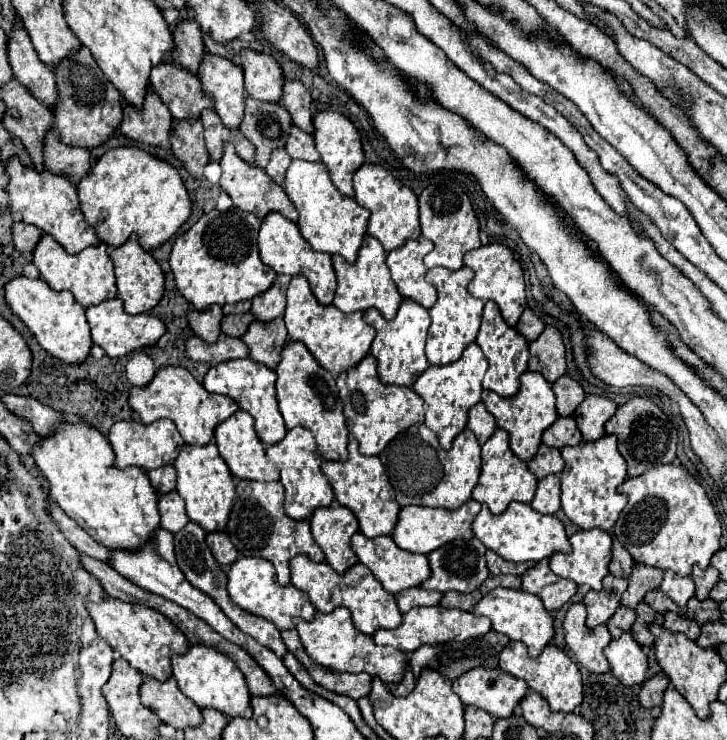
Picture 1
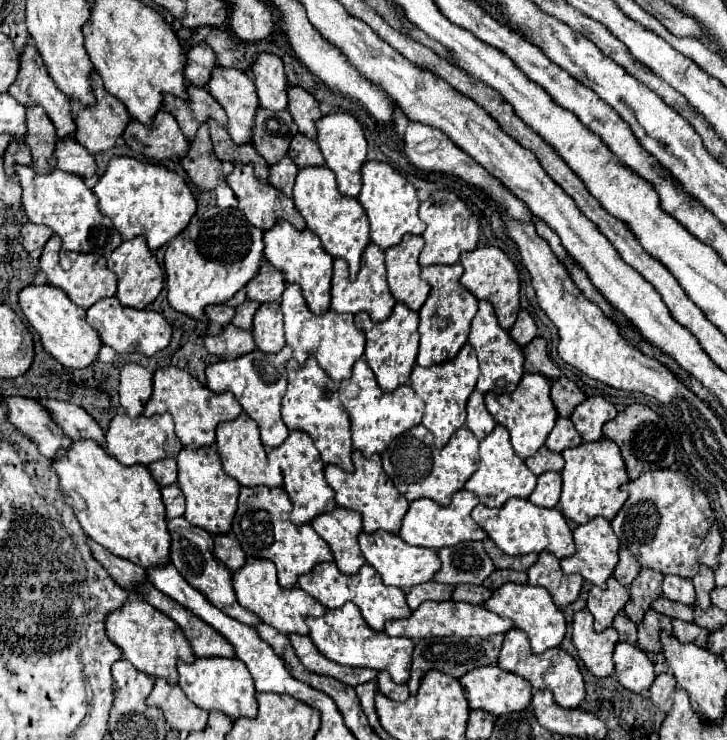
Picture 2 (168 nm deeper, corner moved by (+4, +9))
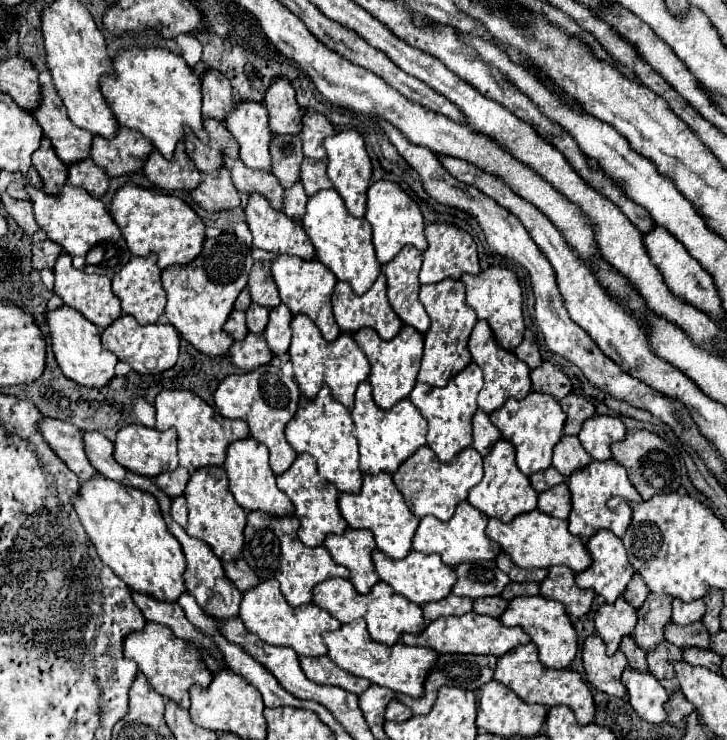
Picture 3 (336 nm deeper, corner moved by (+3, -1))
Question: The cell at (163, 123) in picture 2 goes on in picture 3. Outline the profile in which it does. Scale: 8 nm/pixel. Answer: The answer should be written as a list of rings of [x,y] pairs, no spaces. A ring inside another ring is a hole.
[[[183,141],[177,143],[173,159],[165,159],[157,149],[153,149],[143,163],[143,173],[153,185],[167,191],[191,191],[203,177],[203,173],[195,167],[193,159],[189,159],[189,155],[185,153]]]

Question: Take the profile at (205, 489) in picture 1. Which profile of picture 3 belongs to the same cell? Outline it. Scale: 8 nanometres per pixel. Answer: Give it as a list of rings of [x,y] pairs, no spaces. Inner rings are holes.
[[[201,467],[195,469],[189,477],[189,483],[185,487],[183,497],[187,499],[189,507],[189,523],[187,533],[191,537],[197,537],[205,541],[213,553],[223,561],[233,561],[239,557],[243,547],[243,527],[245,527],[245,509],[233,499],[229,487],[227,487],[227,475],[223,467]]]

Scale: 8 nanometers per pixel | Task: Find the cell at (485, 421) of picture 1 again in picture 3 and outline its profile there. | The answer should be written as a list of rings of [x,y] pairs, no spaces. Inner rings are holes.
[[[477,409],[473,415],[473,449],[477,449],[481,455],[487,455],[493,443],[497,443],[499,439],[501,439],[501,433],[497,431],[497,427],[493,427],[493,423],[489,421],[489,415]]]

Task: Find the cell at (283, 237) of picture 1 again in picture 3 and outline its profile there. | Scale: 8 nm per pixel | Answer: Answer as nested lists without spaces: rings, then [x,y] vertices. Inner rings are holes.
[[[277,255],[271,261],[271,273],[275,277],[275,283],[281,293],[281,301],[291,309],[291,313],[305,313],[321,331],[321,335],[327,341],[333,341],[341,329],[337,327],[333,313],[331,313],[331,293],[337,283],[337,277],[317,259],[305,261],[301,257],[291,257],[291,255]]]

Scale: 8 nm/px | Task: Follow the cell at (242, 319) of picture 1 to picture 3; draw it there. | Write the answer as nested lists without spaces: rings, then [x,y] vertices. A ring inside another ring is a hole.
[[[253,303],[245,311],[245,315],[247,315],[247,329],[249,329],[249,333],[263,333],[265,323],[269,321],[269,309]]]

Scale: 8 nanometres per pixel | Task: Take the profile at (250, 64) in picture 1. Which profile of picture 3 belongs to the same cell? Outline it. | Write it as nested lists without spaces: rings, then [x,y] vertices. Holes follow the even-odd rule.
[[[287,77],[273,79],[263,103],[269,111],[269,125],[273,133],[295,135],[301,131],[301,107],[295,101],[295,91]]]

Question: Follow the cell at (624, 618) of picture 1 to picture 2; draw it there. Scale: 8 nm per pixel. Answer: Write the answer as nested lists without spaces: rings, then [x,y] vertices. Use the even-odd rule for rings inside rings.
[[[620,613],[620,615],[614,619],[614,625],[612,625],[612,627],[618,631],[622,643],[632,643],[632,645],[638,643],[638,641],[636,641],[636,625],[634,625],[624,613]]]

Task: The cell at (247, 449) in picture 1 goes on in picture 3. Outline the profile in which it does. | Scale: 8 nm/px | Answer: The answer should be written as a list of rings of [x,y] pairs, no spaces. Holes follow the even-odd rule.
[[[249,435],[247,439],[239,439],[231,443],[227,449],[227,459],[223,463],[223,469],[229,475],[229,491],[233,493],[235,501],[247,511],[261,509],[273,515],[293,515],[291,499],[275,485],[275,473],[269,467],[267,447],[259,443],[255,437]]]

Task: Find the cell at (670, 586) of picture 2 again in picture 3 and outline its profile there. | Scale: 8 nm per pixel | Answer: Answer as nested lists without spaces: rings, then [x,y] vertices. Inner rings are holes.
[[[673,599],[673,621],[679,625],[689,625],[693,621],[699,621],[701,615],[705,613],[705,605],[701,599],[697,601],[681,601],[681,599]]]

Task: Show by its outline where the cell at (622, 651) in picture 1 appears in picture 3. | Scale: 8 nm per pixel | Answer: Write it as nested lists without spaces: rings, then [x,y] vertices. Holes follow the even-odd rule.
[[[627,667],[621,675],[621,681],[627,687],[627,697],[631,707],[639,713],[641,719],[649,723],[665,721],[667,713],[663,705],[669,699],[669,695],[651,673],[641,673],[637,669]]]

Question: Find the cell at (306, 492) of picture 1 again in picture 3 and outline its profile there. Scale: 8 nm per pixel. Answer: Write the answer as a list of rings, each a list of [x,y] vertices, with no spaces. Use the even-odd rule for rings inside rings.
[[[299,453],[297,459],[293,461],[293,465],[285,473],[275,475],[275,485],[281,491],[285,491],[285,495],[289,495],[289,499],[293,501],[295,517],[301,521],[301,525],[297,529],[297,537],[305,545],[309,545],[309,547],[321,545],[325,535],[343,533],[347,529],[347,523],[345,523],[345,519],[341,517],[341,513],[337,509],[339,491],[337,491],[337,487],[333,487],[333,483],[329,483],[327,479],[323,479],[319,475],[315,459],[309,453]]]

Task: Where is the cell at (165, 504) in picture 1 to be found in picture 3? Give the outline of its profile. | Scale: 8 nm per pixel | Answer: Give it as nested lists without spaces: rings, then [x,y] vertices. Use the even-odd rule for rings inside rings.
[[[175,497],[171,503],[171,519],[177,521],[181,527],[187,527],[187,505],[185,497]]]

